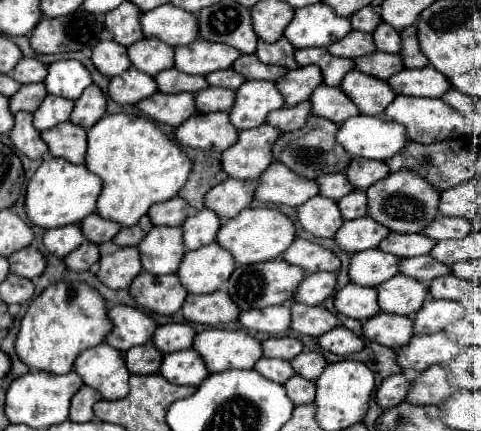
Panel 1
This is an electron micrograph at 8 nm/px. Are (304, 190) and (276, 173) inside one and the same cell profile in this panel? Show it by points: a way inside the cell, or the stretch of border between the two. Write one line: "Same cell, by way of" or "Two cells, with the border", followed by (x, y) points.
Same cell, by way of (290, 184)

